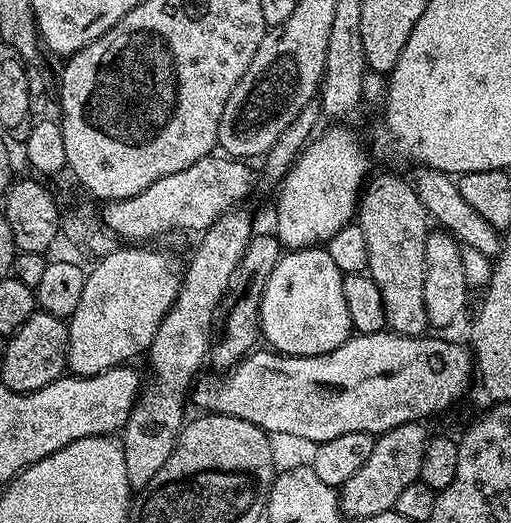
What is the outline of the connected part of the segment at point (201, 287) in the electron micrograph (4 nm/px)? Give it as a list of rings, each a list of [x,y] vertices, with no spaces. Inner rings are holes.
[[[244,208],[231,209],[216,220],[206,231],[201,233],[199,244],[189,262],[187,261],[180,291],[178,291],[176,302],[169,308],[160,329],[157,330],[152,346],[148,350],[150,356],[150,368],[154,383],[151,384],[147,394],[139,397],[134,408],[130,411],[128,422],[125,423],[120,432],[120,443],[124,450],[124,464],[128,473],[131,489],[141,491],[146,488],[148,482],[156,476],[157,470],[164,466],[164,462],[171,456],[172,450],[182,432],[182,425],[186,422],[184,417],[184,406],[188,404],[188,397],[201,373],[202,364],[205,365],[209,357],[210,346],[214,338],[216,319],[225,299],[226,290],[236,266],[240,264],[247,249],[248,242],[254,235],[252,229],[252,218],[244,211]]]

